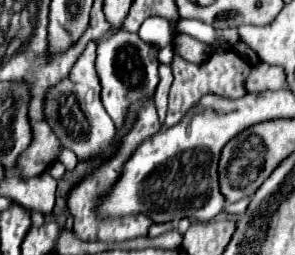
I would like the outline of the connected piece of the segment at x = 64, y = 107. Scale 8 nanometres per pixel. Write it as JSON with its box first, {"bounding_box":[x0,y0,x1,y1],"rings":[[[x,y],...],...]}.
{"bounding_box":[44,41,116,159],"rings":[[[90,41],[84,53],[78,57],[78,61],[72,65],[68,77],[50,87],[44,97],[46,123],[60,139],[60,145],[72,149],[80,159],[104,151],[116,139],[116,127],[100,101],[100,83],[98,75],[94,73],[94,57],[96,57],[96,45]]]}

